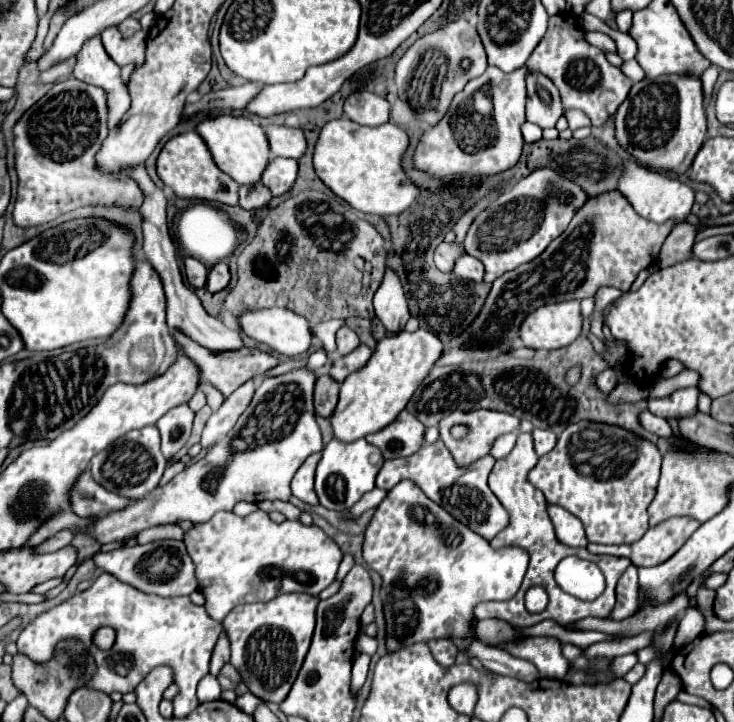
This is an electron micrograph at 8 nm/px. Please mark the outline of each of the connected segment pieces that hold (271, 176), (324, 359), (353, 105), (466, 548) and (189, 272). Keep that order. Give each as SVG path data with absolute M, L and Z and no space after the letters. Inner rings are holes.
M276 157L266 165L260 181L272 191L272 195L284 195L286 191L292 189L296 181L296 173L298 173L296 159Z
M322 347L322 349L318 349L318 351L314 351L312 355L310 355L310 361L308 361L308 369L312 369L312 371L318 371L320 367L324 367L328 363L328 355L326 355L326 349Z
M356 91L344 101L344 115L360 125L382 125L388 121L390 103L370 91Z
M412 481L398 483L378 505L364 531L362 555L368 567L378 571L384 581L382 601L388 651L420 641L468 637L476 603L514 597L528 567L524 549L490 547L484 537L430 501ZM442 533L448 533L448 543Z
M184 259L184 273L186 273L186 279L192 287L200 289L200 287L206 287L206 277L208 277L208 269L198 261L198 259Z

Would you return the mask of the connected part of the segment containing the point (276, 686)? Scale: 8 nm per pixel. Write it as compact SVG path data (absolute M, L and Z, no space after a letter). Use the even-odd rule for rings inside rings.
M284 593L264 603L238 605L222 621L232 643L230 663L236 667L248 689L262 701L280 703L288 695L312 641L318 603L320 599L314 595Z

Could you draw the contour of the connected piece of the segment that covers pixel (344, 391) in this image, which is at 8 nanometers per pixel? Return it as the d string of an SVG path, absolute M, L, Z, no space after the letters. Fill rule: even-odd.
M418 329L414 333L400 331L398 335L386 335L380 339L370 361L348 375L340 387L338 407L330 417L334 437L350 443L390 425L400 411L404 411L414 391L432 371L434 363L442 357L442 349L444 347L438 337L426 329Z

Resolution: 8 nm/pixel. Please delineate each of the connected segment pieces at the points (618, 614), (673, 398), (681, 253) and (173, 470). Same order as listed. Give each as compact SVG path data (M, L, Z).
M632 565L624 571L624 575L620 577L620 581L616 585L616 605L614 605L612 613L608 615L608 619L622 621L622 619L634 615L634 611L636 611L636 583L638 583L638 571Z
M686 387L676 393L672 393L666 399L652 399L648 401L648 409L662 417L662 419L684 419L692 417L698 411L698 389L696 387Z
M680 223L672 229L672 233L668 235L668 239L662 245L660 257L658 257L658 265L660 267L668 267L674 263L680 263L688 257L692 257L692 249L696 237L696 227L690 223Z
M181 461L175 462L171 465L167 465L164 471L164 475L162 476L162 479L160 480L160 483L158 486L168 483L184 469L185 469L185 464Z

